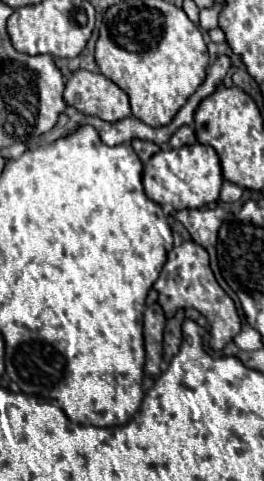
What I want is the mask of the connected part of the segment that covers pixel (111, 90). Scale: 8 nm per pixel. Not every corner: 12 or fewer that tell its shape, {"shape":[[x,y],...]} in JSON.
{"shape":[[75,70],[67,106],[113,122],[131,116],[127,94],[99,72]]}

